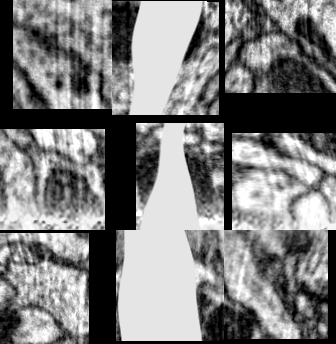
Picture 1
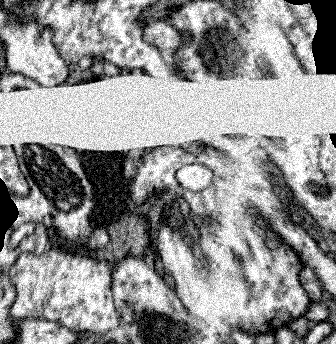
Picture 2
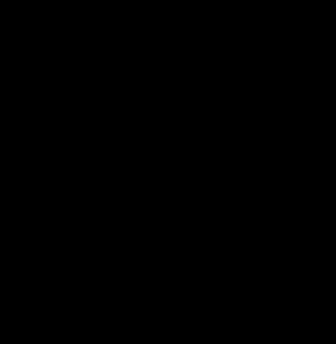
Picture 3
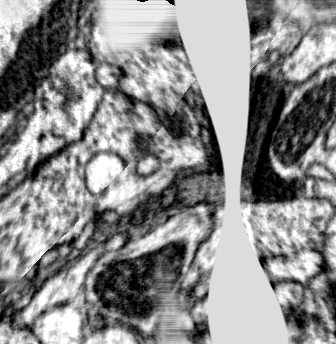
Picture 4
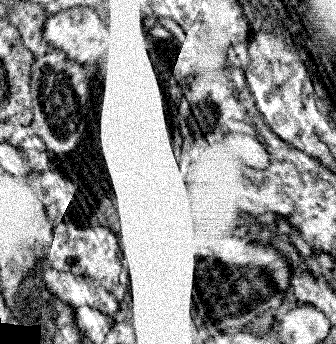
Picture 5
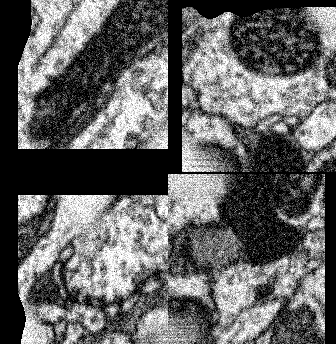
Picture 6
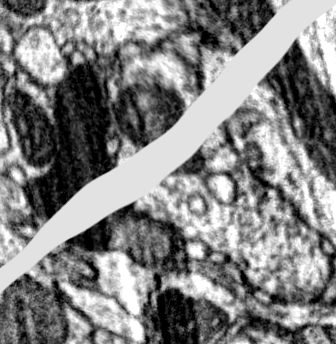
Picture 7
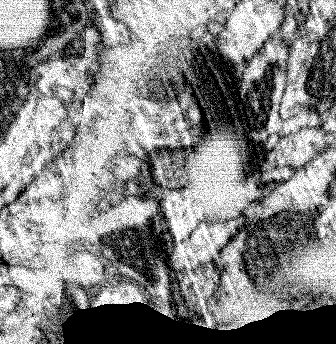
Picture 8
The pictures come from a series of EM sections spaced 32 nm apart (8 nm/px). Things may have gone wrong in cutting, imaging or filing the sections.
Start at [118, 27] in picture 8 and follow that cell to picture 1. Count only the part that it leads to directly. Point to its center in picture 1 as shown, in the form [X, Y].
[235, 78]

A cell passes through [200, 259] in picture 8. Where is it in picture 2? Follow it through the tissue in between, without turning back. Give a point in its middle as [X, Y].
[37, 338]

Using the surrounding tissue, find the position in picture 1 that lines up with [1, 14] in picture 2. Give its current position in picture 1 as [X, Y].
[37, 58]

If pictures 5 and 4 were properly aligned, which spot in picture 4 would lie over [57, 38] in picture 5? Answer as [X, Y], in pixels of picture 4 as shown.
[331, 53]

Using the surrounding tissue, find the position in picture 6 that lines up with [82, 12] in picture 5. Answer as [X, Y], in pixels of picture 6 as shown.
[327, 106]

